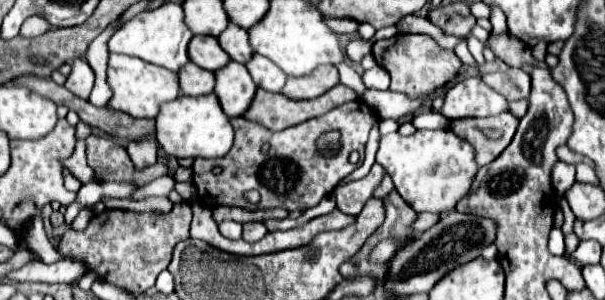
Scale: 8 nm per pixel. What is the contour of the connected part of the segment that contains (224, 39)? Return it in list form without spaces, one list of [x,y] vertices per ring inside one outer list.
[[[233,23],[219,35],[219,43],[229,53],[229,57],[237,63],[247,63],[253,57],[249,33]]]

